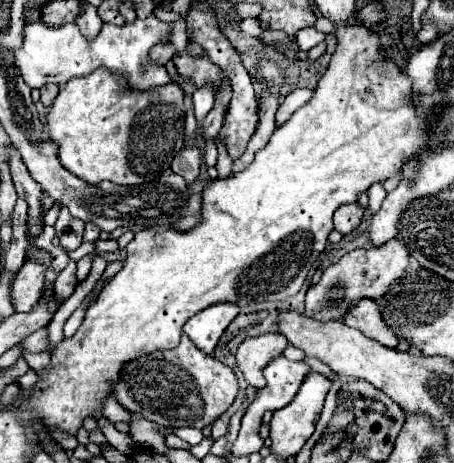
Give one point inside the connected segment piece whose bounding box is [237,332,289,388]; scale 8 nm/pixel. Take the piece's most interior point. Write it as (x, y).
(254, 352)

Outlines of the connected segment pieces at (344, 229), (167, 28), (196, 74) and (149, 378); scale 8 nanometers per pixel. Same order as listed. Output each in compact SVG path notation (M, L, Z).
M343 204L335 210L333 224L335 224L337 232L349 234L359 226L361 218L363 218L363 208L359 204Z
M155 14L135 20L125 26L103 24L95 38L85 38L77 24L47 26L43 22L25 24L23 48L15 52L15 64L31 88L41 88L47 82L63 86L73 76L87 76L95 68L109 68L127 78L127 86L135 90L151 90L155 86L173 84L167 68L151 60L151 50L157 44L171 44L173 22L163 22Z
M183 52L181 56L175 58L175 66L177 66L179 74L193 78L197 88L207 82L213 82L213 86L217 90L217 84L221 84L221 68L217 68L213 62L209 62L207 56L191 58L187 52Z
M181 334L181 344L173 350L155 350L149 352L141 358L131 360L125 364L119 372L119 380L113 384L113 394L121 406L125 406L133 414L141 414L143 418L163 426L163 428L181 428L181 426L191 426L191 428L205 428L209 426L215 418L219 418L235 400L239 390L237 376L229 366L213 358L211 354L201 352L185 334Z

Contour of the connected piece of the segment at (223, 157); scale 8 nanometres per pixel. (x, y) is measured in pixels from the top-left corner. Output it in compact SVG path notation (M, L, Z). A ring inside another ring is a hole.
M217 144L217 150L219 150L219 160L217 160L217 166L215 168L219 172L219 178L233 176L233 160L225 152L225 148L221 148L221 144Z

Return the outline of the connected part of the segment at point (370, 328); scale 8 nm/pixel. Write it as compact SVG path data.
M361 298L357 300L343 316L343 322L351 328L361 330L367 338L377 340L383 346L395 348L399 344L397 336L391 332L391 328L385 326L377 304L371 298Z

